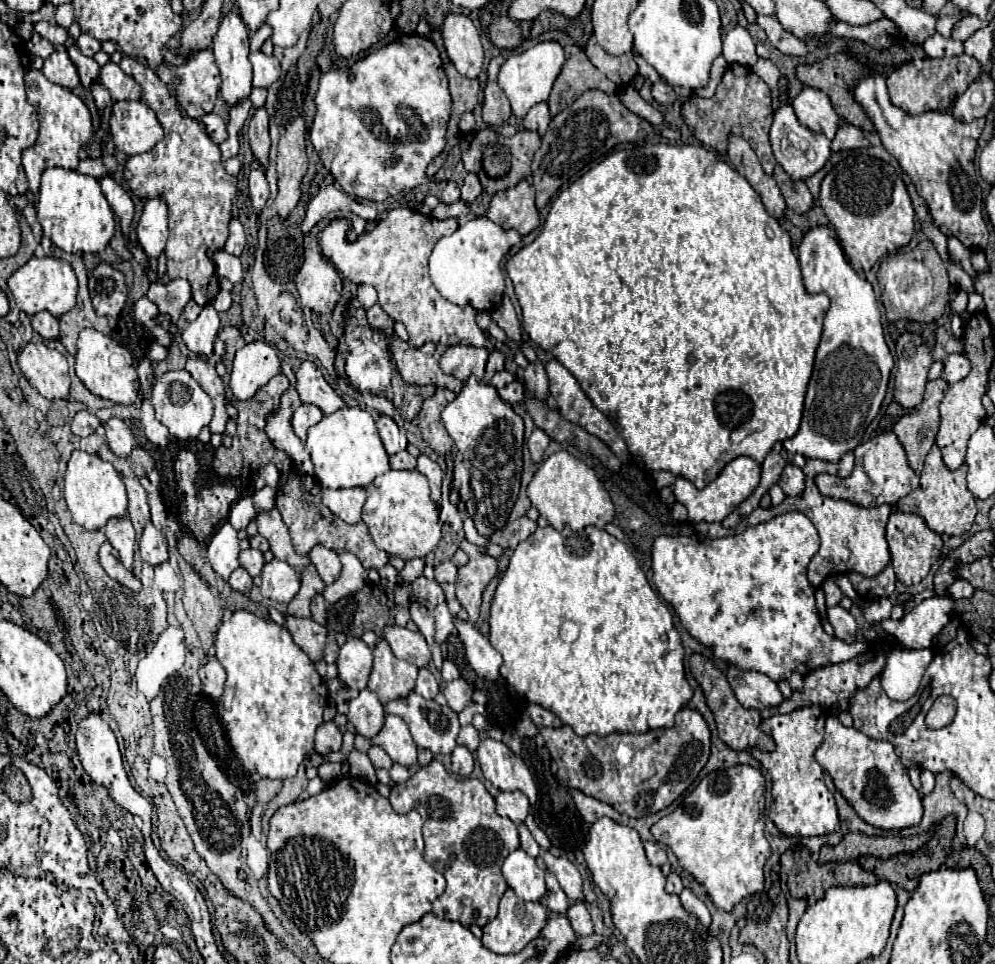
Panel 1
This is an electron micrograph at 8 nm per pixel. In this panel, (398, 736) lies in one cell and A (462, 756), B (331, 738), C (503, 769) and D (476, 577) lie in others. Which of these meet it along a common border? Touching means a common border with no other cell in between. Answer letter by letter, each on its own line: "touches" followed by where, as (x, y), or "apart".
A: apart
B: apart
C: apart
D: apart

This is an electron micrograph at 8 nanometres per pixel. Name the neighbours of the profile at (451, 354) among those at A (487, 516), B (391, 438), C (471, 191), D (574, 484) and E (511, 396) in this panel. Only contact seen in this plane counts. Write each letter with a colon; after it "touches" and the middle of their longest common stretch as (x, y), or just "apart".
A: touches (474, 376)
B: apart
C: apart
D: apart
E: apart

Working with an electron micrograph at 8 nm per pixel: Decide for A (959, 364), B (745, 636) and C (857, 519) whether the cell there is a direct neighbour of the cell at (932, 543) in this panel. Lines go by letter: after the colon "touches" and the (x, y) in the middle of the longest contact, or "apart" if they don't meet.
A: apart
B: apart
C: touches (886, 537)

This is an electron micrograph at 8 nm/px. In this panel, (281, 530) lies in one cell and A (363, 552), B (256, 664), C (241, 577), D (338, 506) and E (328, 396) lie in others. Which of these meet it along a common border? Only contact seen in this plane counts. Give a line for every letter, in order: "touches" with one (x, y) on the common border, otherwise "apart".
A: touches (289, 534)
B: apart
C: apart
D: apart
E: apart

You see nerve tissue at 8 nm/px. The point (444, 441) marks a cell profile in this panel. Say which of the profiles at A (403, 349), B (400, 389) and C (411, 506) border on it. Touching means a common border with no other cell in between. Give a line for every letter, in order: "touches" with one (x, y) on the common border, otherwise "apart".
A: touches (448, 388)
B: touches (422, 404)
C: apart

